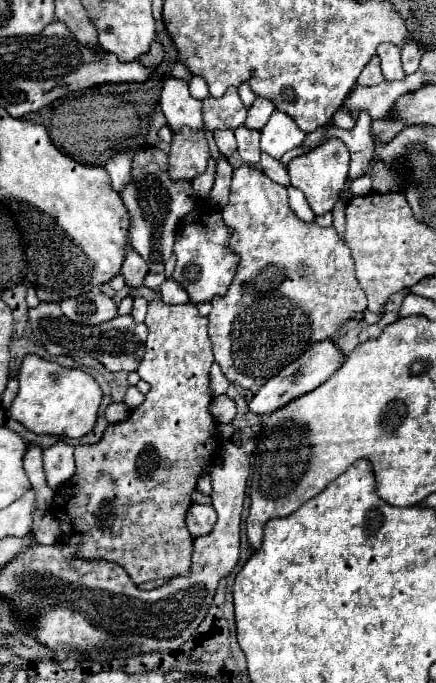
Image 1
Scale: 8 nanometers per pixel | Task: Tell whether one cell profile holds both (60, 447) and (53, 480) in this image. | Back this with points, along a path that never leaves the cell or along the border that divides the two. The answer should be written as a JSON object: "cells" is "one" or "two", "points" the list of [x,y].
{"cells":"one","points":[[65,457],[61,475]]}

